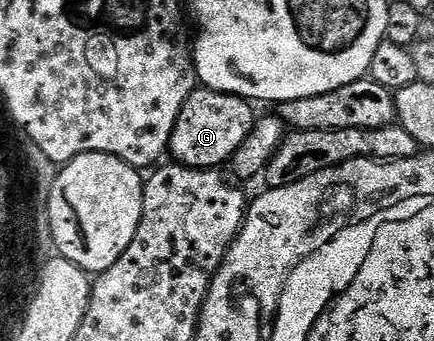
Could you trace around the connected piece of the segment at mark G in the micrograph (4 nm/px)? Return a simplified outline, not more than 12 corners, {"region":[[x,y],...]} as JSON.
{"region":[[193,89],[170,153],[201,171],[231,162],[258,113],[245,98]]}

